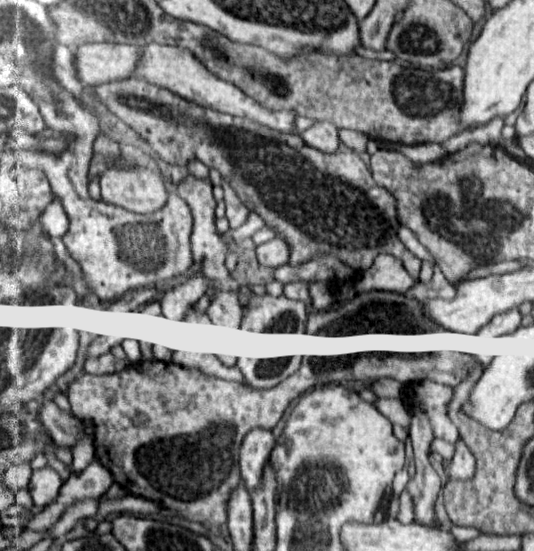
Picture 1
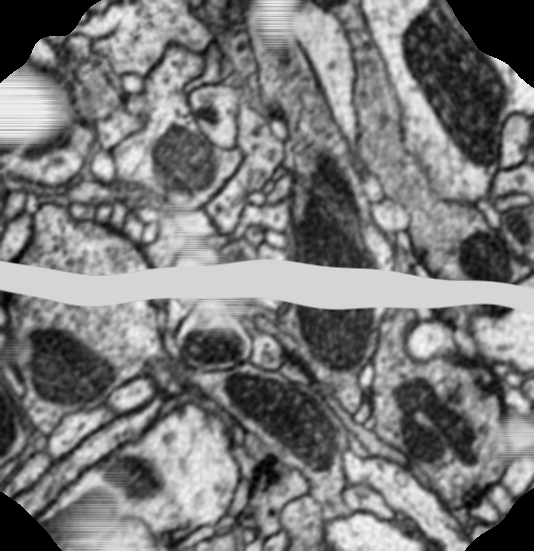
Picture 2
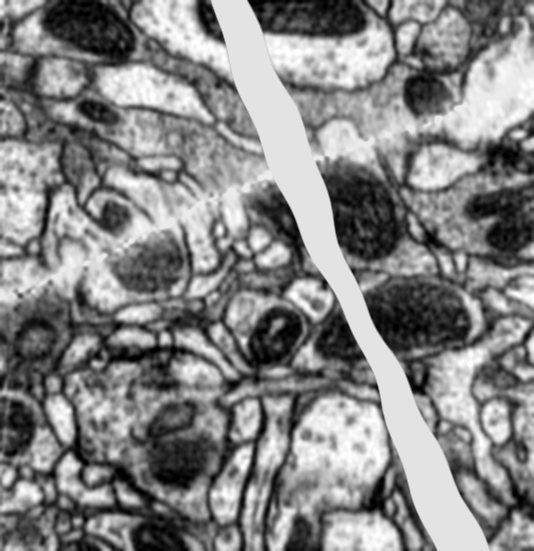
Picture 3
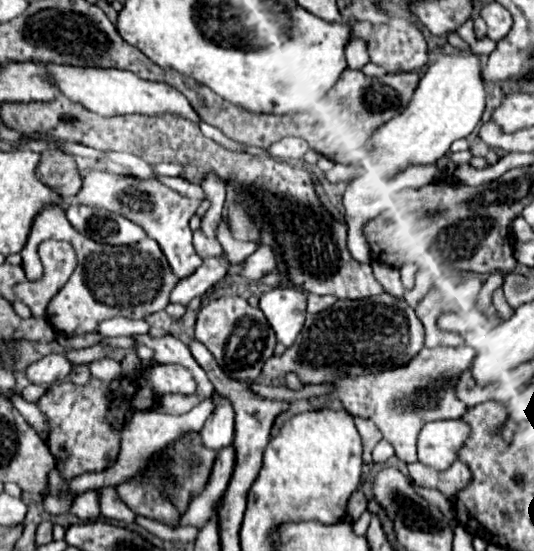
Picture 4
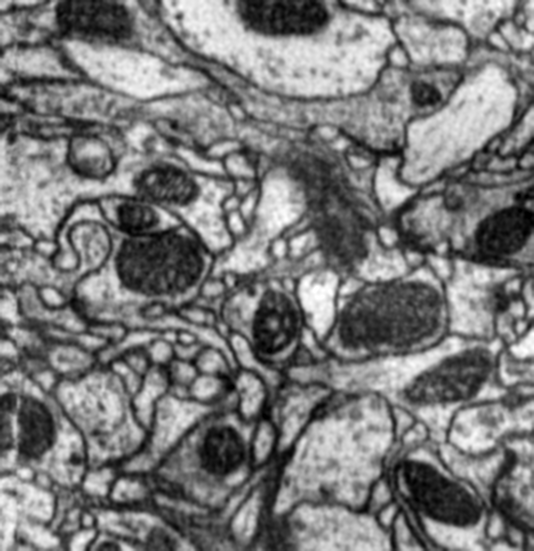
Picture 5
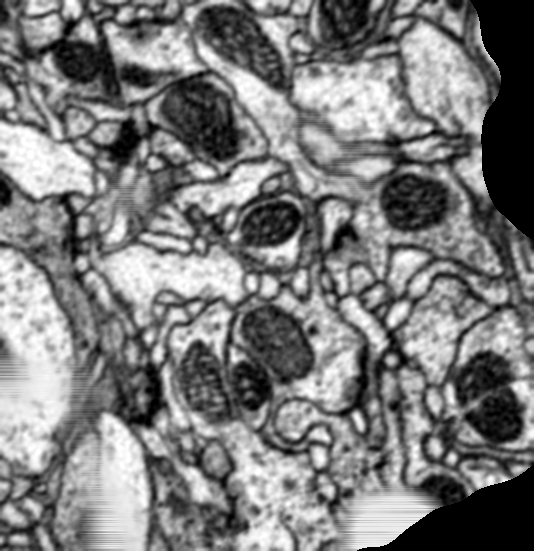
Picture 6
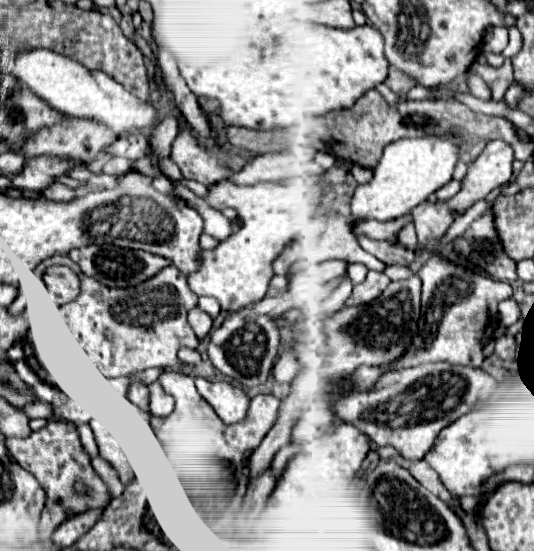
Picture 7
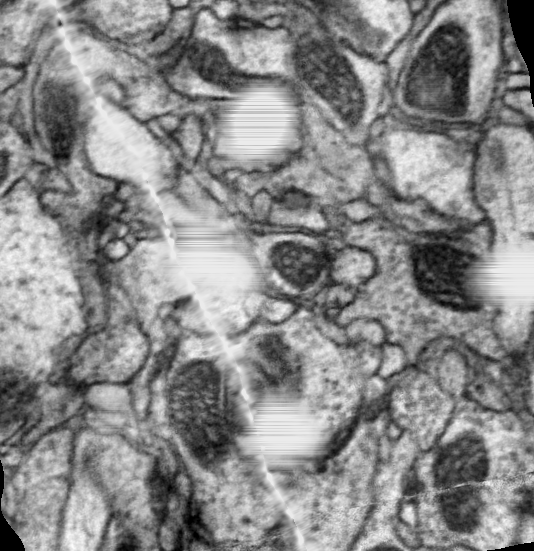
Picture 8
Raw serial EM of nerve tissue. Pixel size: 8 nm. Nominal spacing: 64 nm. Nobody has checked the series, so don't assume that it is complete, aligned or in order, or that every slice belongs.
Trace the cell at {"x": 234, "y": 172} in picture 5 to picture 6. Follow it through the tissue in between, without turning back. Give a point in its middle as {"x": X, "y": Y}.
{"x": 148, "y": 334}

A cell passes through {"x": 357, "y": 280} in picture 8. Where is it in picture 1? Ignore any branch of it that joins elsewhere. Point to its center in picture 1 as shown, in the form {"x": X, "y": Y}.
{"x": 256, "y": 448}

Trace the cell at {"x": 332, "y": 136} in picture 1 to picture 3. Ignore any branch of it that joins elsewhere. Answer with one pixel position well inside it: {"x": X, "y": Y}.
{"x": 334, "y": 136}

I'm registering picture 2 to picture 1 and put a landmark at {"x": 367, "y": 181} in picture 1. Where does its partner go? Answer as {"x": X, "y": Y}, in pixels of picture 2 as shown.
{"x": 378, "y": 318}

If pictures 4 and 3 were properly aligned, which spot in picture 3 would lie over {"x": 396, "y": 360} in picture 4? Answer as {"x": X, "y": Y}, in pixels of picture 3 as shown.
{"x": 452, "y": 335}

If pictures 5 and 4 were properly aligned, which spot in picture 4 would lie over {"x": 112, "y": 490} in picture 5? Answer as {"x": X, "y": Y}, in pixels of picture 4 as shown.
{"x": 80, "y": 505}

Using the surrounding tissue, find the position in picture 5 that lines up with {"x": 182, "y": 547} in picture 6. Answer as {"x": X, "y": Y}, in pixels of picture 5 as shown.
{"x": 32, "y": 84}

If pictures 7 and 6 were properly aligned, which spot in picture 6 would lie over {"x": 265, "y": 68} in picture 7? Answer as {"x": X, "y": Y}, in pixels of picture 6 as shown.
{"x": 11, "y": 350}

